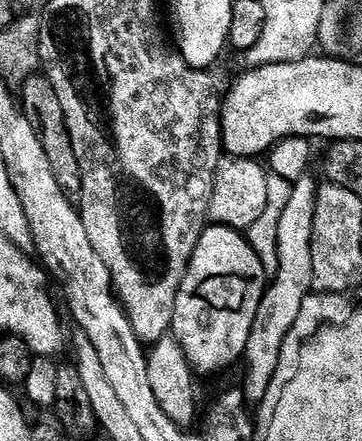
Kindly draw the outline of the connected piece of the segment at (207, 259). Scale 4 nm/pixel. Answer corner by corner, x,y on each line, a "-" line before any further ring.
213,224
205,228
176,292
170,330
197,374
220,373
243,358
246,343
250,343
250,327
254,327
254,315
258,315
258,303
262,303
269,280
262,259
254,255
254,247
250,247
241,230

